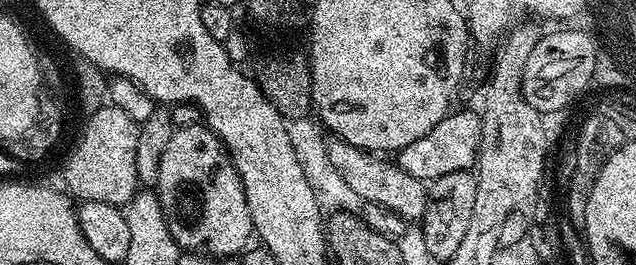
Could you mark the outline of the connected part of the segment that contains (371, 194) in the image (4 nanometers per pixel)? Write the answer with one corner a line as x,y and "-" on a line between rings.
333,137
328,140
327,144
332,164
343,175
343,179
347,181
352,194
357,199
361,198
362,204
383,205
387,209
399,213
399,217
403,217
407,221
413,221
413,219
421,221
423,219
429,196
426,184
422,179
411,177
411,173
407,173
397,166
396,162
389,160
388,163
385,160
388,158
372,151
364,151
355,145
347,145
347,141
342,139

